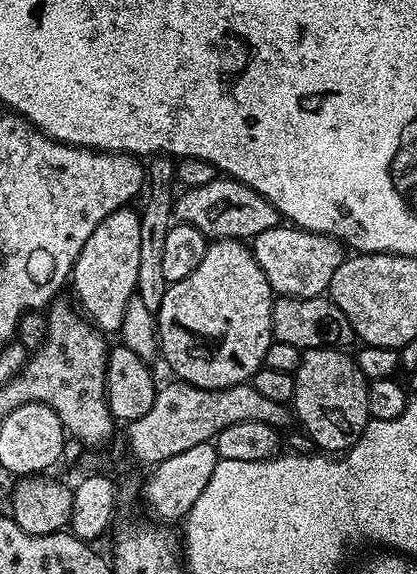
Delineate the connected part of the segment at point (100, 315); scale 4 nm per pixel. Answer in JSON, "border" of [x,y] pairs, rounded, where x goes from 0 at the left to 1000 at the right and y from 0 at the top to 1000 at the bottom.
{"border":[[[302,362],[266,369],[199,425],[199,439],[175,462],[170,479],[173,517],[192,545],[211,554],[245,578],[288,577],[295,564],[295,544],[329,509],[333,488],[333,390],[336,371],[326,364]]]}

